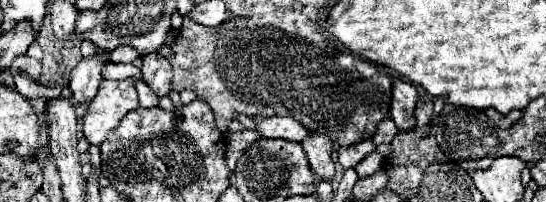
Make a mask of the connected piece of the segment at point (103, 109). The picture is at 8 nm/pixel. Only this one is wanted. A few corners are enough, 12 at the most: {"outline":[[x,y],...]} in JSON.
{"outline":[[132,80],[102,82],[84,116],[102,144],[140,102]]}

